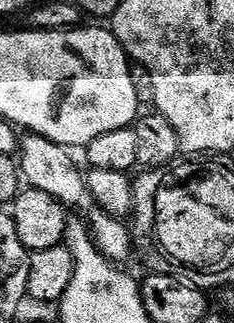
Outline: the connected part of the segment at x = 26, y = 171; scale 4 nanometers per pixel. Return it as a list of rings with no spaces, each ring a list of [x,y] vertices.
[[[27,133],[19,142],[18,156],[21,158],[21,177],[30,188],[37,191],[49,191],[59,202],[69,209],[81,209],[89,216],[89,228],[95,246],[105,254],[106,257],[114,258],[115,249],[130,250],[133,245],[131,230],[120,218],[111,217],[104,209],[96,206],[91,193],[87,190],[86,176],[75,166],[75,161],[70,157],[64,146],[53,143],[36,133]]]

